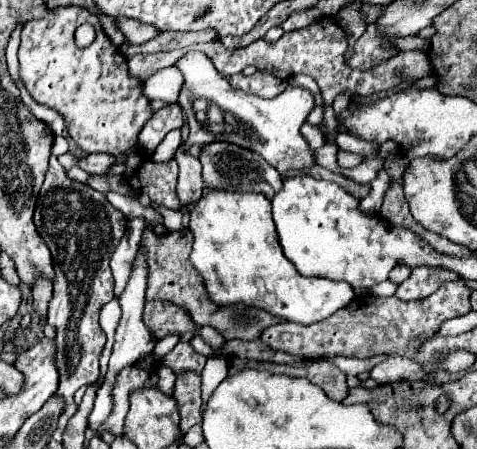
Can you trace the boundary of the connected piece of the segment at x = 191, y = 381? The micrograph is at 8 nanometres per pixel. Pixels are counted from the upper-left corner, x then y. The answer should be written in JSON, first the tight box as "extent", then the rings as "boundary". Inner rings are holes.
{"extent":[174,373,200,433],"boundary":[[[182,373],[176,379],[174,399],[180,409],[180,429],[186,433],[192,425],[200,423],[200,375],[196,373]]]}

